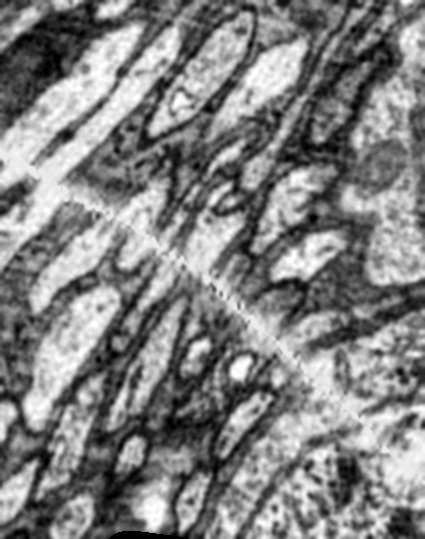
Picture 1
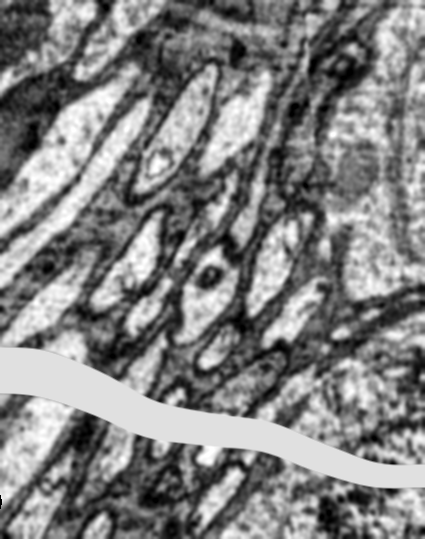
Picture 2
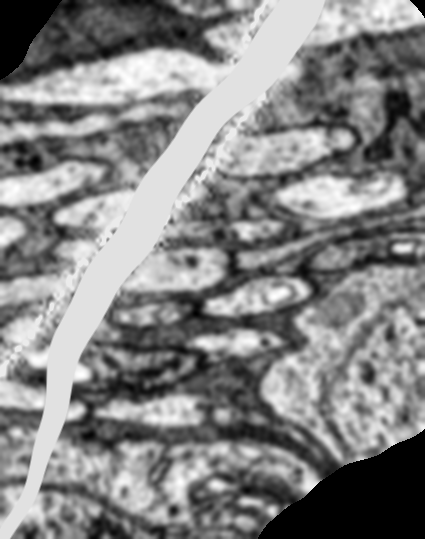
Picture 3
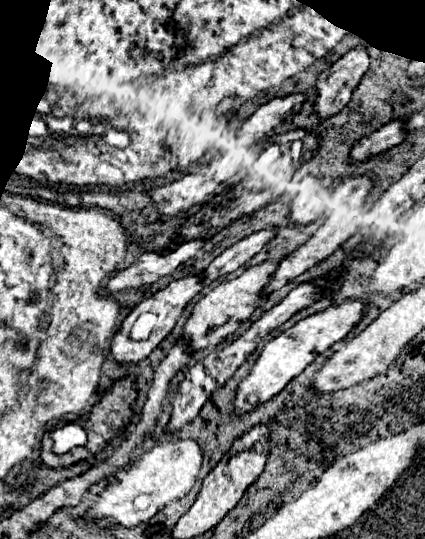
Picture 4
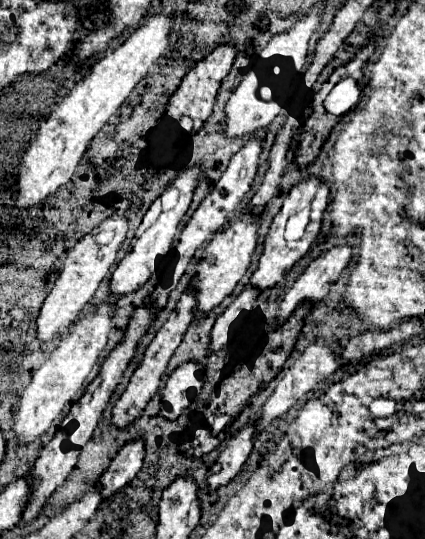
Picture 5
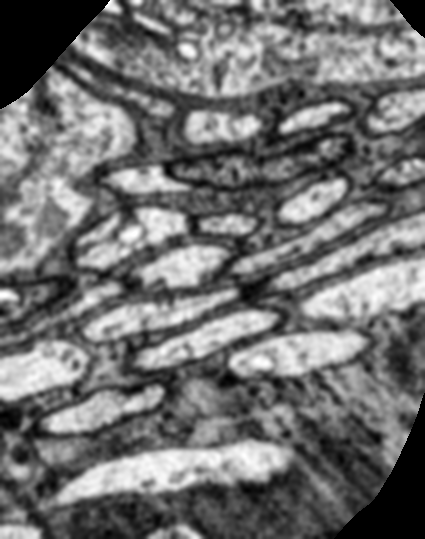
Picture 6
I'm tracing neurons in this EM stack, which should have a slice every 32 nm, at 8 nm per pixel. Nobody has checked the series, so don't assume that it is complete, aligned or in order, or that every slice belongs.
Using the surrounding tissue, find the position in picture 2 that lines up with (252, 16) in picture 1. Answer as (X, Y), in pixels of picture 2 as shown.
(214, 74)

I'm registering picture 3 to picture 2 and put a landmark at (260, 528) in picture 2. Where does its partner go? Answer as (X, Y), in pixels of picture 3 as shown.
(59, 466)

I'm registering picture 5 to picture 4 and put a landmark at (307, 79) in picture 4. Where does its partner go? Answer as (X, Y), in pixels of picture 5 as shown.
(205, 515)

